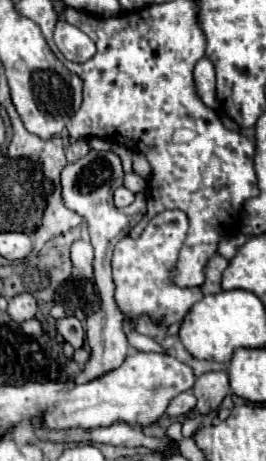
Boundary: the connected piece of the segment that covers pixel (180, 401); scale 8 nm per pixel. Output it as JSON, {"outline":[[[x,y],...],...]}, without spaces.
{"outline":[[[186,390],[186,392],[178,394],[170,402],[168,416],[172,416],[172,418],[184,418],[184,416],[188,416],[194,410],[194,406],[196,406],[196,396],[194,396],[192,390]]]}

